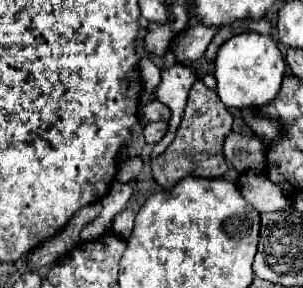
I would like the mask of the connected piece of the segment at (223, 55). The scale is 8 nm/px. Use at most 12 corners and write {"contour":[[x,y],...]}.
{"contour":[[243,32],[215,56],[227,108],[261,108],[285,60],[271,36]]}

